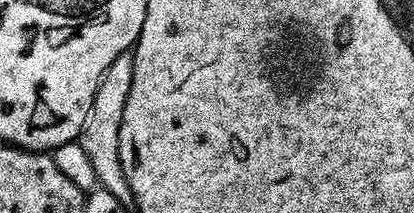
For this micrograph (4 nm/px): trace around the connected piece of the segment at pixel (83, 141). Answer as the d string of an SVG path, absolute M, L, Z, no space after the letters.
M130 55L118 56L113 66L109 66L109 70L103 75L103 83L95 92L93 106L89 106L85 126L77 141L89 158L89 166L93 166L96 181L102 187L112 190L118 189L123 184L123 171L119 161L119 123L123 113L123 103L127 97L127 83L130 82L132 74Z

